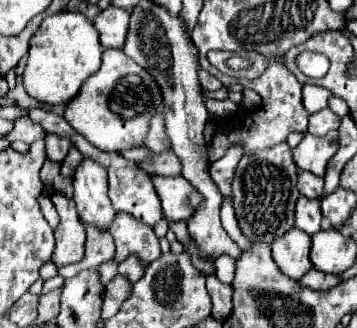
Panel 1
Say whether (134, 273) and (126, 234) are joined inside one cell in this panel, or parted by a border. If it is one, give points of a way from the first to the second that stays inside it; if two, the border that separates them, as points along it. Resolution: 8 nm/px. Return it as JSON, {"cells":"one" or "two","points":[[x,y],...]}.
{"cells":"two","points":[[118,264],[121,263],[121,261],[124,261],[127,257],[129,257],[129,255],[135,254],[147,266]]}

